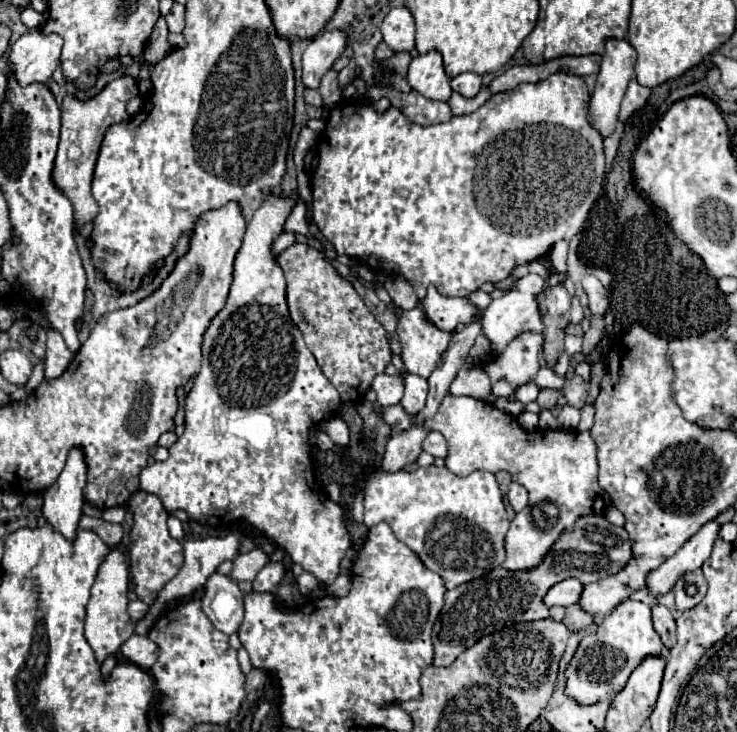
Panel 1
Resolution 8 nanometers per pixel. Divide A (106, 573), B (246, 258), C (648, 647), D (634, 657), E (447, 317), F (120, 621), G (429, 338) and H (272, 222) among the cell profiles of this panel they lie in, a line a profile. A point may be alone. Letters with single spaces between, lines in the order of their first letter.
A F
B H
C D
E
G

